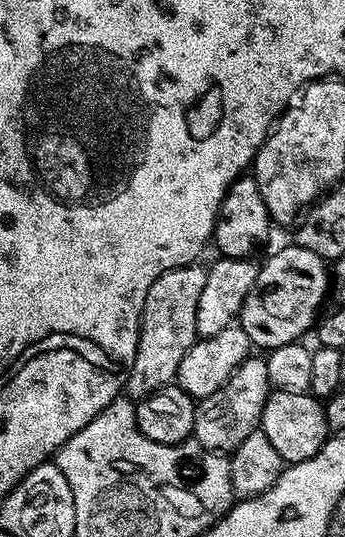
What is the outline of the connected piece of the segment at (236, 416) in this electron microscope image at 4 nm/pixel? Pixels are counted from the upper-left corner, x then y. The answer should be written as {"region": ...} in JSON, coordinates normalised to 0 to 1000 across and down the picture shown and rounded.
{"region":[[[722,665],[684,687],[675,702],[629,724],[629,732],[606,732],[606,739],[574,745],[565,760],[562,823],[597,840],[667,844],[751,795],[757,769],[768,762],[768,747],[791,726],[780,709],[780,687],[771,667]]]}

